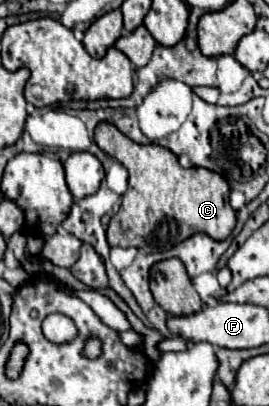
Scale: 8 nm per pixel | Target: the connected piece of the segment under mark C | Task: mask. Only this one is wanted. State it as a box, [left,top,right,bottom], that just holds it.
[94,123,236,253]

